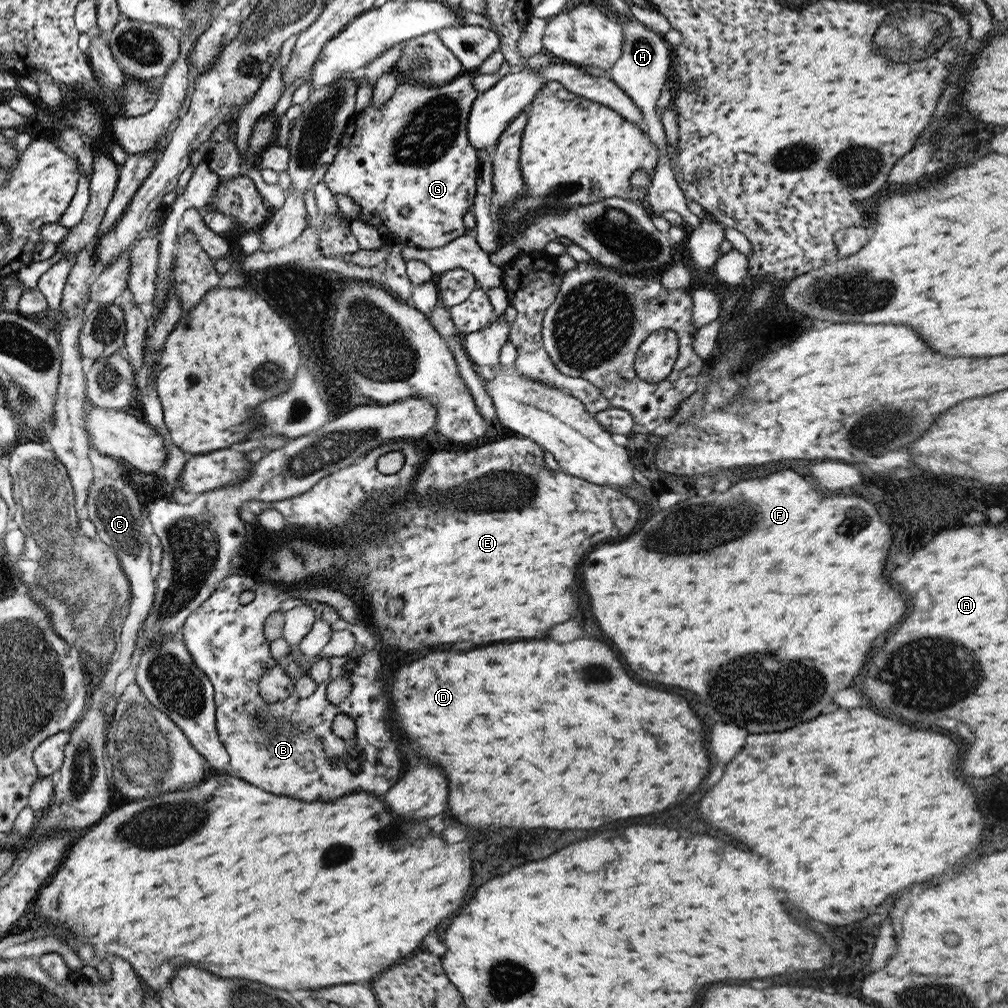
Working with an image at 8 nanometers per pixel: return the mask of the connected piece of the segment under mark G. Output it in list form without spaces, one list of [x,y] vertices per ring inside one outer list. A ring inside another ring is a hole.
[[[476,71],[464,72],[452,82],[435,87],[413,83],[400,78],[397,88],[394,90],[394,94],[381,110],[375,110],[373,104],[370,102],[361,112],[354,114],[347,125],[345,125],[339,149],[337,149],[337,153],[335,153],[335,159],[327,165],[327,171],[323,173],[322,181],[325,183],[325,187],[331,191],[331,194],[344,194],[345,196],[349,196],[352,201],[355,201],[355,203],[360,206],[357,218],[377,228],[377,231],[381,233],[381,236],[383,236],[385,240],[387,238],[393,238],[393,235],[395,235],[395,243],[401,244],[401,246],[408,244],[409,246],[419,248],[439,248],[455,237],[465,234],[465,229],[461,220],[468,206],[473,204],[472,201],[473,195],[475,195],[475,179],[477,179],[478,167],[477,150],[475,150],[467,140],[466,127],[471,103],[473,103],[473,100],[478,96],[478,91],[473,88],[472,84],[473,78],[478,75]],[[400,208],[409,208],[409,213],[407,213],[406,216],[402,216],[399,213]]]

